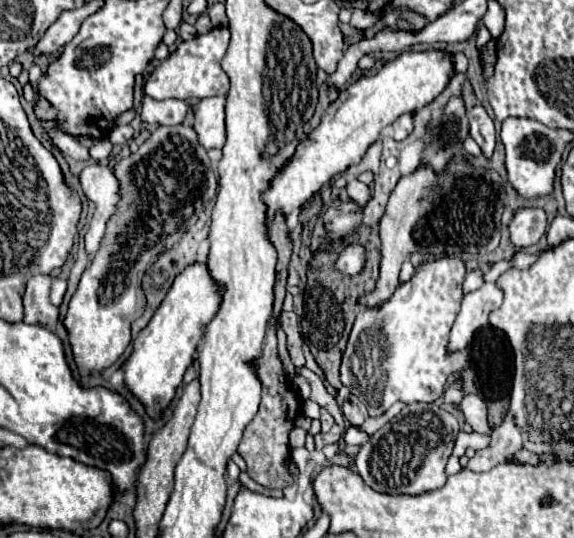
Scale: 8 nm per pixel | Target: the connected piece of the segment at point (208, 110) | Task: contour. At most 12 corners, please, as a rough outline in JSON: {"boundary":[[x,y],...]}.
{"boundary":[[225,97],[201,99],[193,129],[205,149],[225,143]]}

